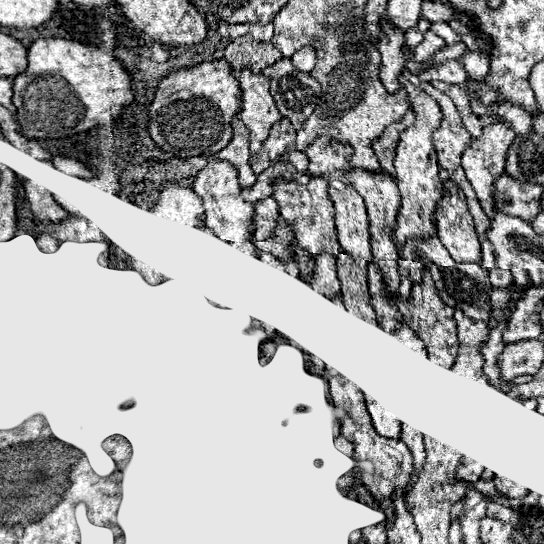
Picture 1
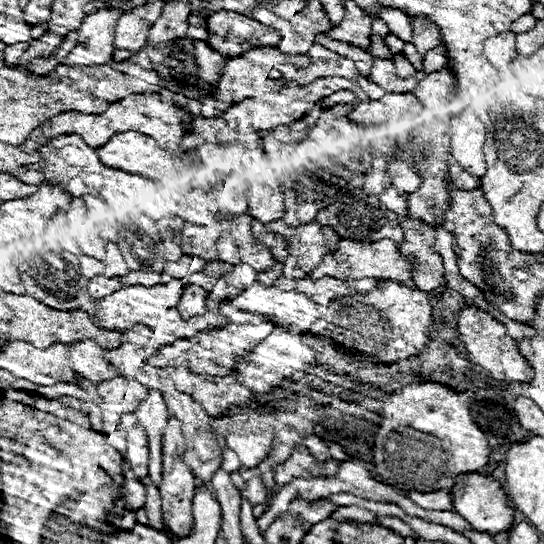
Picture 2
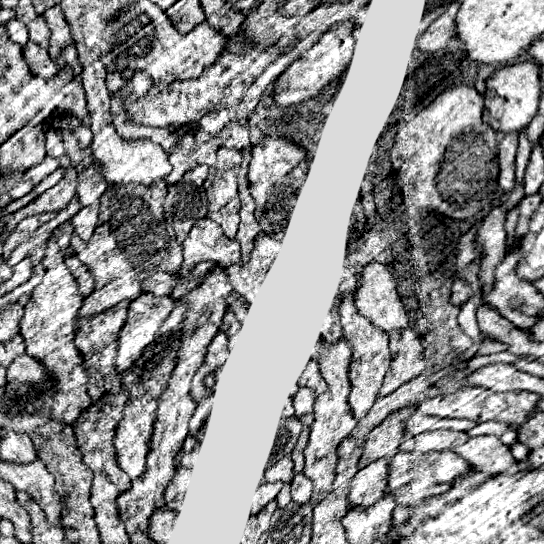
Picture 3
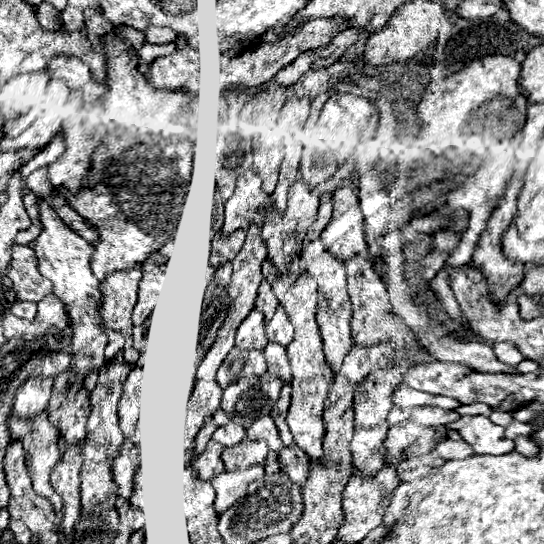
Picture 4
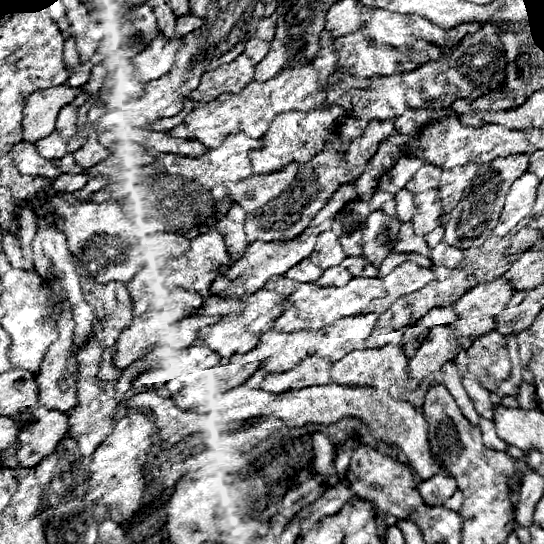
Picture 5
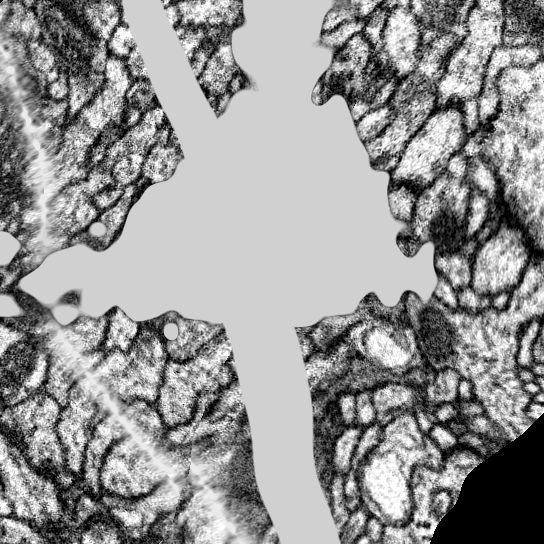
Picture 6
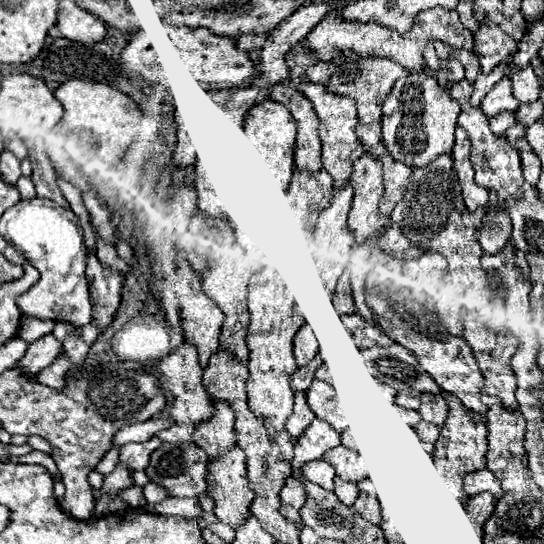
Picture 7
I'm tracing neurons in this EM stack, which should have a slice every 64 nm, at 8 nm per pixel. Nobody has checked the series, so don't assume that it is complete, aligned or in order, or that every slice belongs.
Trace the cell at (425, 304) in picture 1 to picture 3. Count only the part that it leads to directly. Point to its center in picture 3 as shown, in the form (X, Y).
(93, 434)

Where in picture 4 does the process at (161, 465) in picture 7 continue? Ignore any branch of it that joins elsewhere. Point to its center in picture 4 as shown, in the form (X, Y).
(405, 440)

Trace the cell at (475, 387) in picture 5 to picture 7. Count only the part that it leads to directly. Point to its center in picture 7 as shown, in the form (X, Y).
(137, 455)

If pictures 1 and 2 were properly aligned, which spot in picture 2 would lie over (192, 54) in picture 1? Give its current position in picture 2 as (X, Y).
(443, 322)

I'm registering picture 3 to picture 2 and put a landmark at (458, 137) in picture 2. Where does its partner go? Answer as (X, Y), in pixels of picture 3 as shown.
(120, 101)

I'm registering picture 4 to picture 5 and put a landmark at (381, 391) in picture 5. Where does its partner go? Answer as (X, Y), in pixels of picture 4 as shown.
(393, 307)

